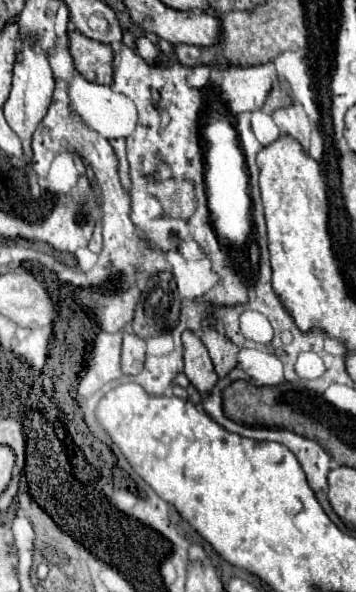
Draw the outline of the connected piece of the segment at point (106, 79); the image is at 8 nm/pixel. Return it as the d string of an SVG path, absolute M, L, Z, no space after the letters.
M70 33L70 55L74 59L76 71L94 83L114 83L114 51L110 45L102 45L100 41L90 41L90 37L82 37L82 33Z

